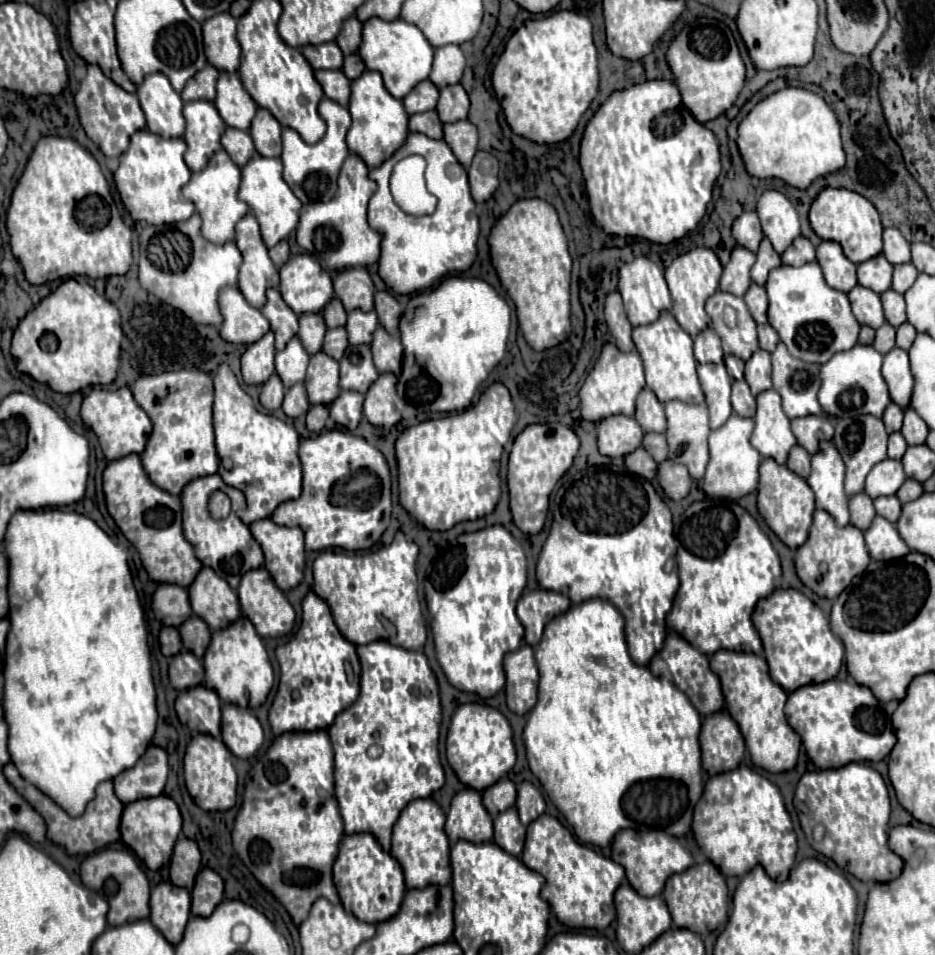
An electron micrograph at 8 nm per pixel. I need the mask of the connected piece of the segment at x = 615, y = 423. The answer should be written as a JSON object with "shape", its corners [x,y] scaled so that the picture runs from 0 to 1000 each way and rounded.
{"shape":[[[652,436],[640,444],[640,469],[646,477],[672,477],[687,465],[689,452],[678,438]]]}

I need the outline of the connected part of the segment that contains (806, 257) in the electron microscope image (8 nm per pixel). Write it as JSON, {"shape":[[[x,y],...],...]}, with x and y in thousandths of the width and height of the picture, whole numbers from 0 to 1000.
{"shape":[[[860,247],[851,249],[849,255],[845,260],[841,260],[841,264],[836,266],[836,276],[843,276],[843,279],[858,279],[868,272],[873,272],[873,262],[871,262],[868,253]]]}

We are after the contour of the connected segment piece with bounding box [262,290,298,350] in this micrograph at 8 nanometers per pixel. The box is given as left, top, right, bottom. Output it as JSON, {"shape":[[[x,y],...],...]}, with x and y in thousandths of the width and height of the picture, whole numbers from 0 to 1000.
{"shape":[[[287,304],[284,310],[287,316],[280,323],[280,329],[289,335],[291,348],[295,350],[295,366],[302,366],[319,350],[319,331],[302,314],[297,304]]]}

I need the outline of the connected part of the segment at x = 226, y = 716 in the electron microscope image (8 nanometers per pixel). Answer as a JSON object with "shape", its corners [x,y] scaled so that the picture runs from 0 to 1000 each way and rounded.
{"shape":[[[252,737],[237,739],[237,775],[246,787],[259,796],[270,794],[282,777],[282,766],[276,752]]]}

